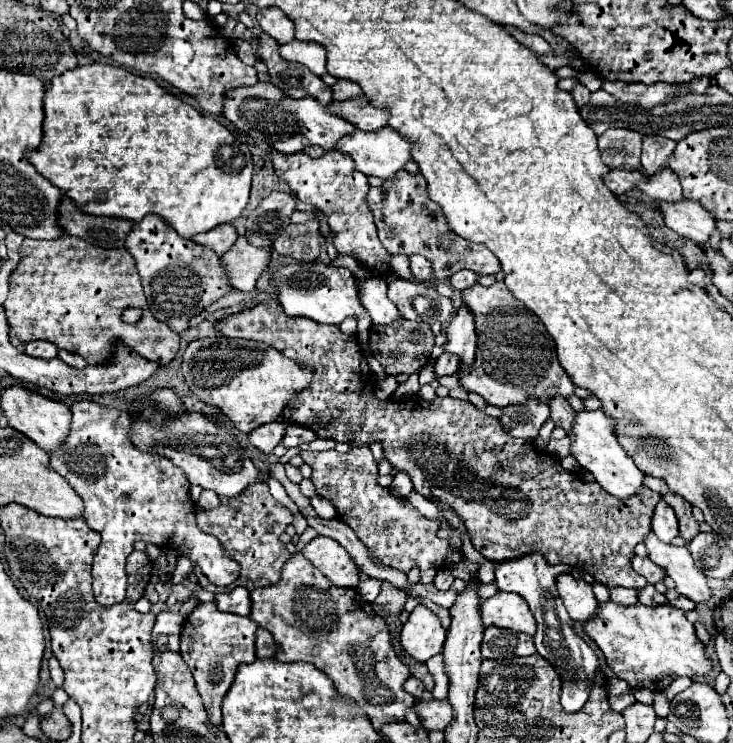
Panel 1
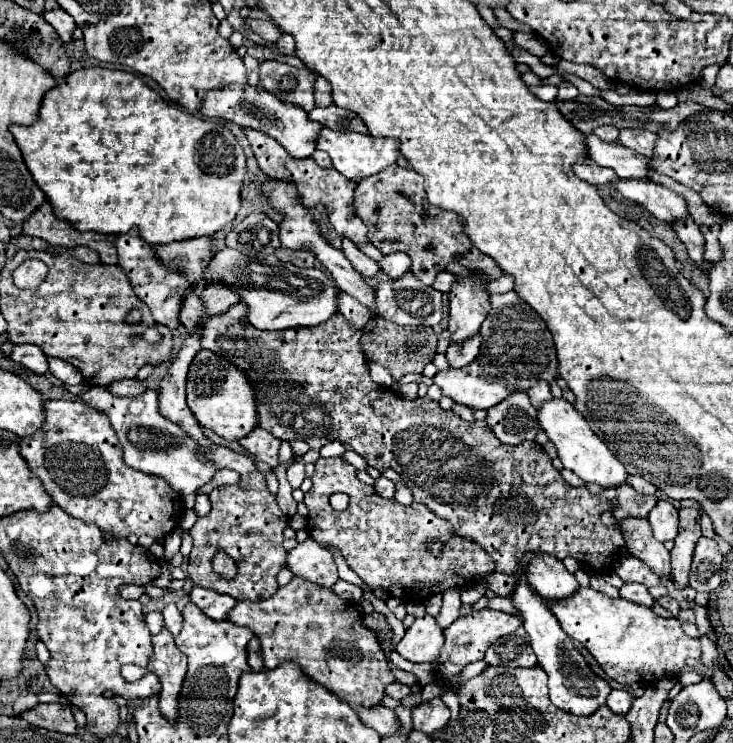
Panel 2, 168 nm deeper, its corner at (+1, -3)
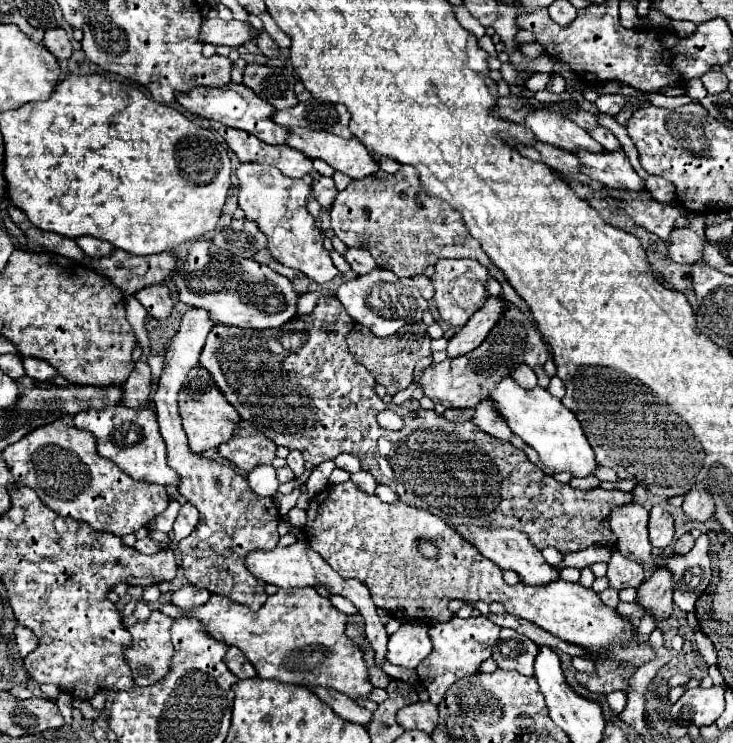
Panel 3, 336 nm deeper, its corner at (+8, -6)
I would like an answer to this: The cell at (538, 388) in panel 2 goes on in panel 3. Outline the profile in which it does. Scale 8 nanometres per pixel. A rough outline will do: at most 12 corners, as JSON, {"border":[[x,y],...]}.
{"border":[[520,364],[510,370],[522,388],[536,386],[536,374],[530,366]]}

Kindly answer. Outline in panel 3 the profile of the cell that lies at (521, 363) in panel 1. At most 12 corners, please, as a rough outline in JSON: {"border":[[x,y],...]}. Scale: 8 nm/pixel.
{"border":[[506,302],[466,356],[414,384],[444,408],[474,408],[510,368],[542,366],[548,346]]}

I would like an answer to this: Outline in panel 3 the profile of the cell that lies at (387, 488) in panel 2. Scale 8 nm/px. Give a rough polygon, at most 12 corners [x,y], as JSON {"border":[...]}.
{"border":[[370,472],[350,474],[350,480],[364,492],[374,494],[376,480]]}

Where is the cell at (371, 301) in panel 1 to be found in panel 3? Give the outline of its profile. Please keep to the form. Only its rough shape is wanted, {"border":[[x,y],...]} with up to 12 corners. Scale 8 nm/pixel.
{"border":[[240,164],[238,206],[278,264],[338,270],[308,212],[312,176]]}

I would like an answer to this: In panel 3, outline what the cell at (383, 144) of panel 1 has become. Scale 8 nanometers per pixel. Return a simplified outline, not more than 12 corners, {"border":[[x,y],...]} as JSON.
{"border":[[290,128],[286,144],[350,178],[378,172],[358,138]]}

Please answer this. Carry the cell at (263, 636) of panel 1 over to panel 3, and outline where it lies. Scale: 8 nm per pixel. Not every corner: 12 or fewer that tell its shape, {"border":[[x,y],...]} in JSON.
{"border":[[238,648],[224,662],[236,678],[254,678],[254,666]]}

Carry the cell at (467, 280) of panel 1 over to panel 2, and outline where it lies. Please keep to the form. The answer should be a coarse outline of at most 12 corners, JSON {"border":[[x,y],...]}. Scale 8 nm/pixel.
{"border":[[441,271],[433,287],[449,293],[457,277],[449,271]]}

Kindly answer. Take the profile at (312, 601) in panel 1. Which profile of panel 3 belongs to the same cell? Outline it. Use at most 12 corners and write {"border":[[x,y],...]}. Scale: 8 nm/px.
{"border":[[314,588],[278,590],[256,612],[218,594],[192,610],[260,678],[366,698],[346,614]]}

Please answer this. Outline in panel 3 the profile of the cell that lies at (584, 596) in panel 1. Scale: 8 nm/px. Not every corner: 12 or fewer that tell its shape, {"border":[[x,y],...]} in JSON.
{"border":[[454,530],[524,584],[558,580],[558,572],[520,530]]}

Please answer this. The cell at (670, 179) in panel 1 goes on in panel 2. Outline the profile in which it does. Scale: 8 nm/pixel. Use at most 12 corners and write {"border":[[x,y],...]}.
{"border":[[587,135],[595,163],[621,179],[649,179],[649,159],[621,143]]}

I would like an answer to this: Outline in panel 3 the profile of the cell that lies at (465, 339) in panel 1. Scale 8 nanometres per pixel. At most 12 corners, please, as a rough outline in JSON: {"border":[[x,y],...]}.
{"border":[[472,258],[438,260],[440,318],[456,328],[488,298],[488,270]]}

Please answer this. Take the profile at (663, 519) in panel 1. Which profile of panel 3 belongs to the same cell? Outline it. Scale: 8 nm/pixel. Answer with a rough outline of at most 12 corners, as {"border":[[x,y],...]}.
{"border":[[662,506],[650,510],[650,544],[666,548],[674,538],[674,520]]}

